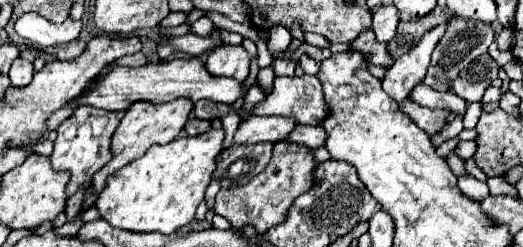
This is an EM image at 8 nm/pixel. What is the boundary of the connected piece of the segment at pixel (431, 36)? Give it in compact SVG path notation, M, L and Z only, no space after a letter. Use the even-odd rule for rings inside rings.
M446 22L430 29L410 53L396 59L396 63L386 71L382 85L384 85L384 91L392 99L396 99L398 103L408 99L414 85L418 85L424 79L428 63L430 63L430 55L432 55L436 43L442 39L447 25Z

